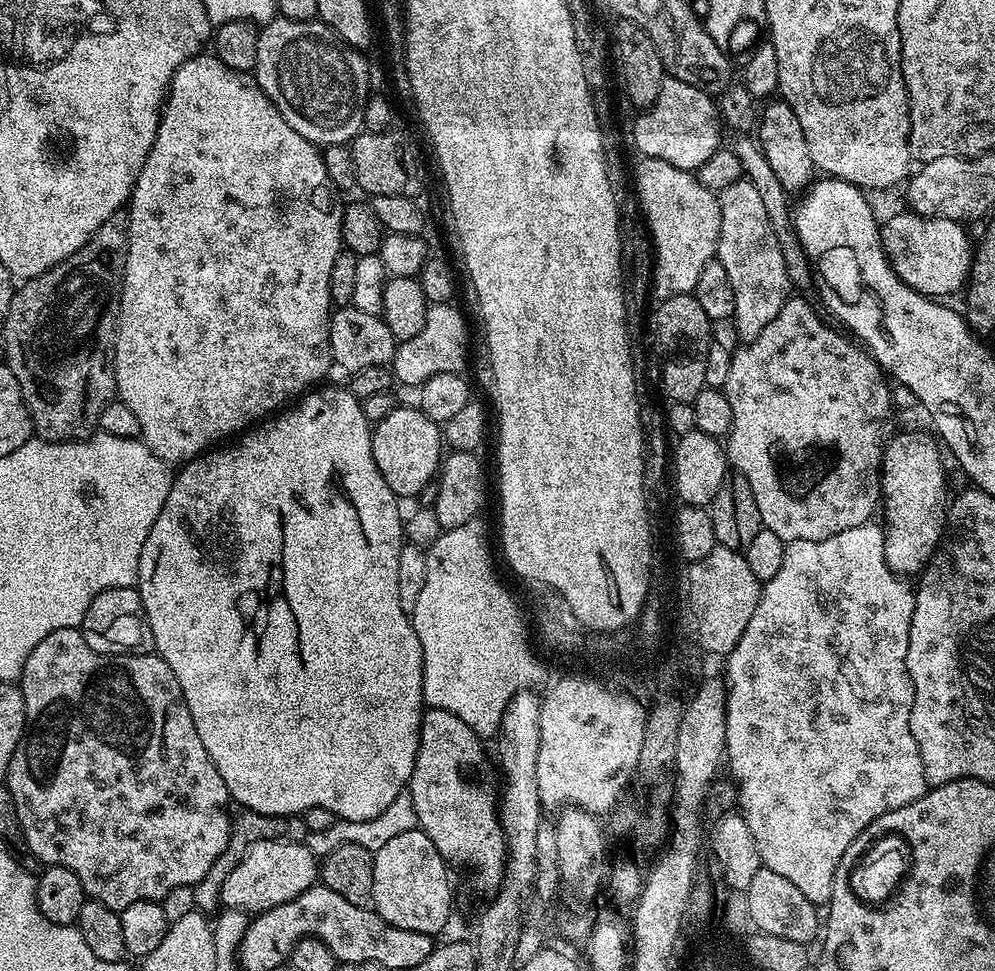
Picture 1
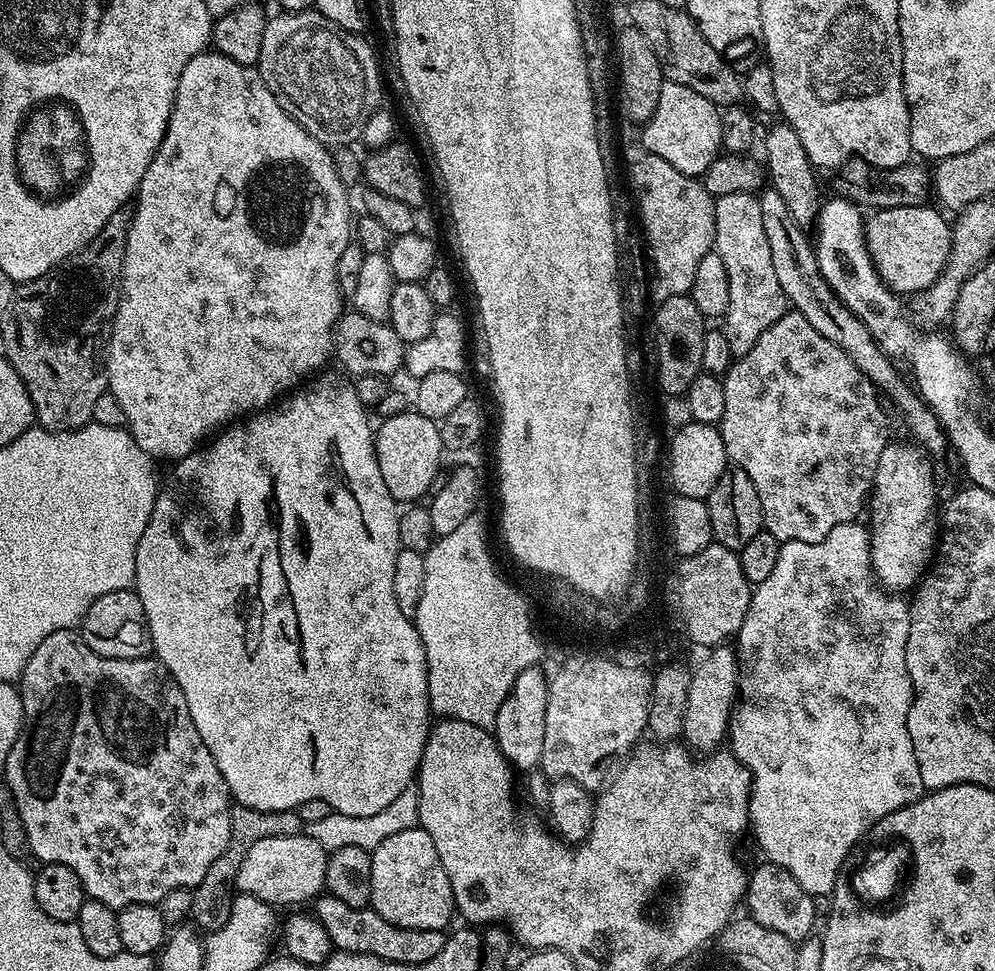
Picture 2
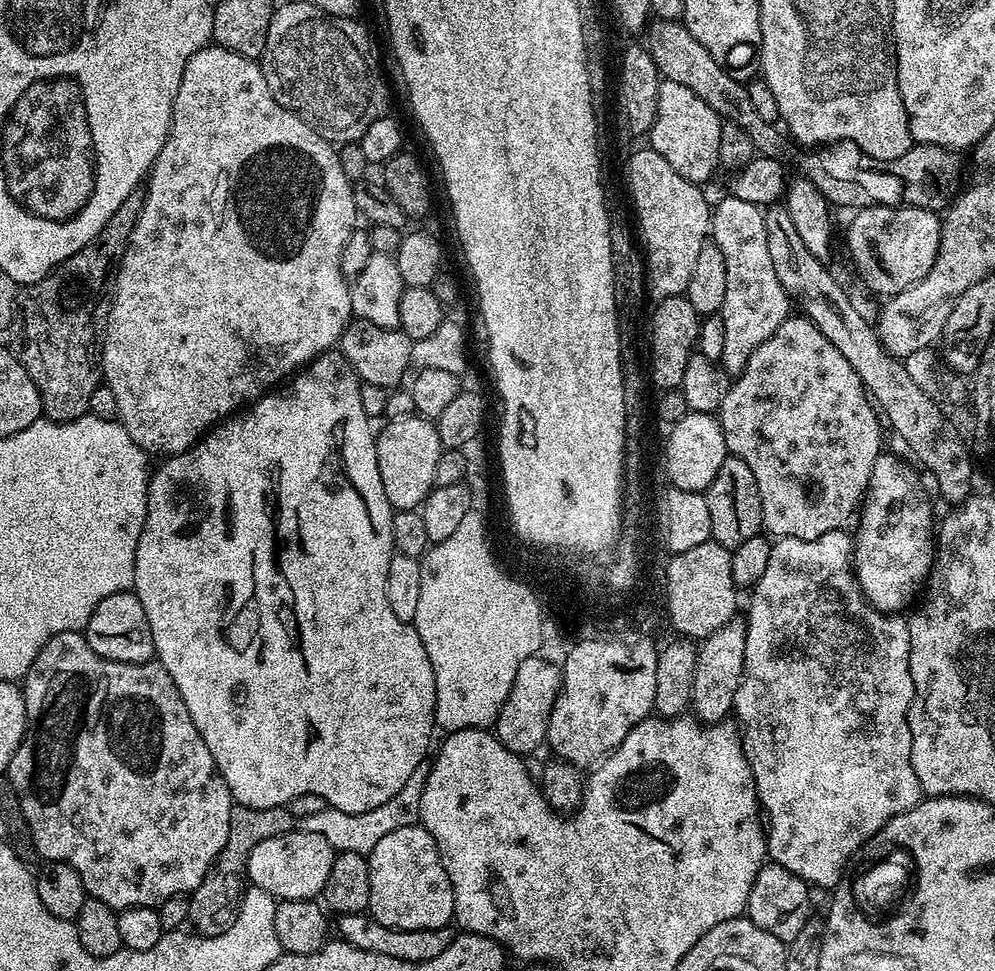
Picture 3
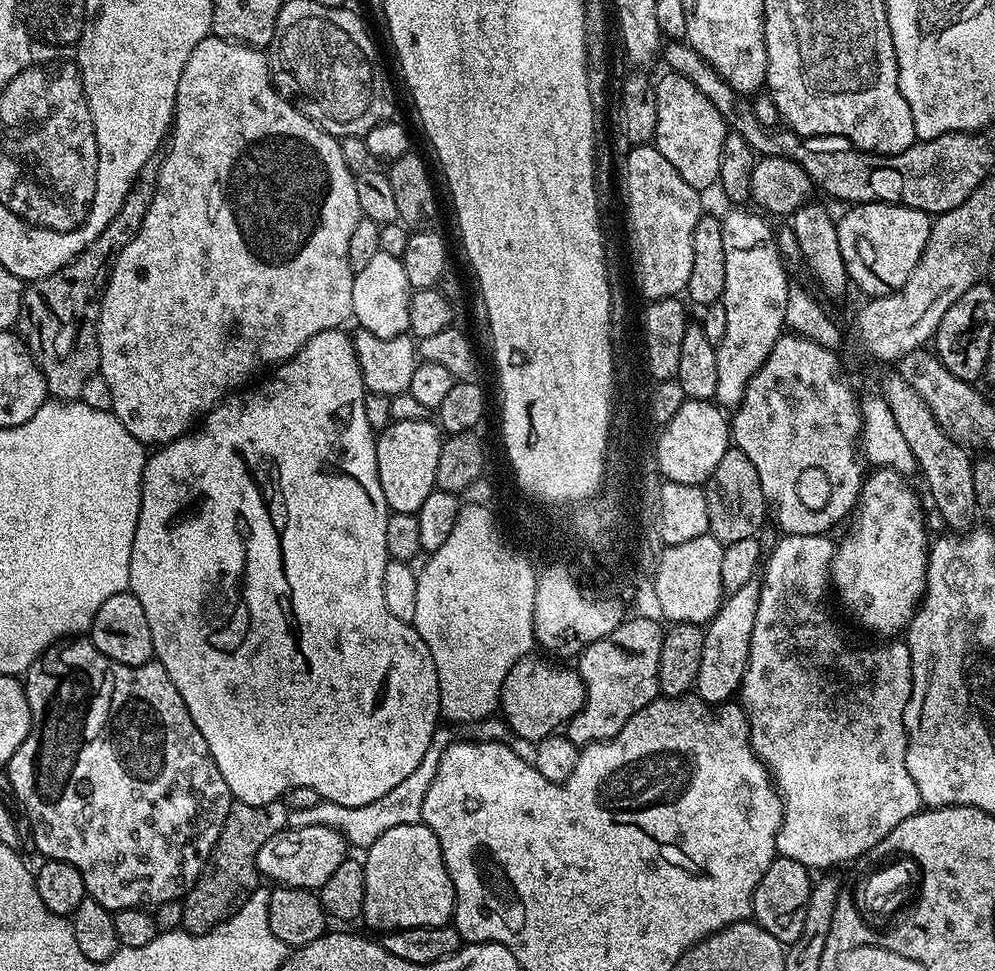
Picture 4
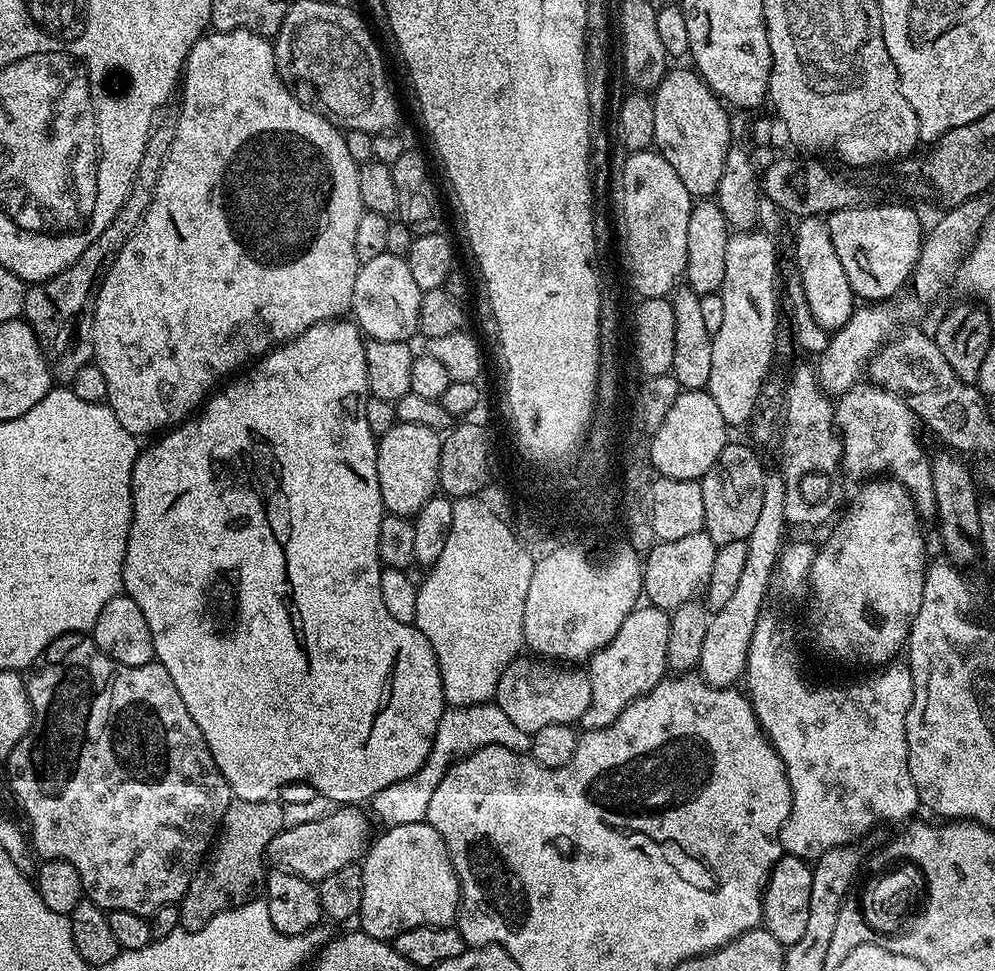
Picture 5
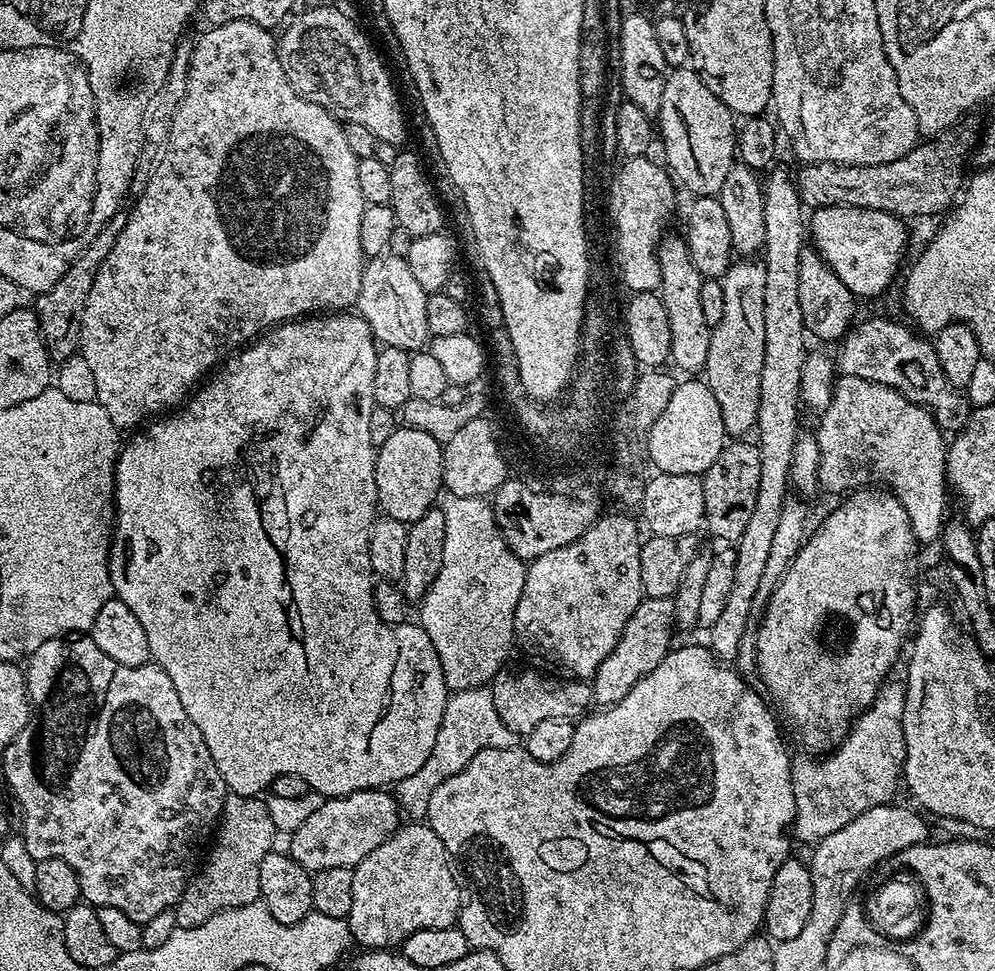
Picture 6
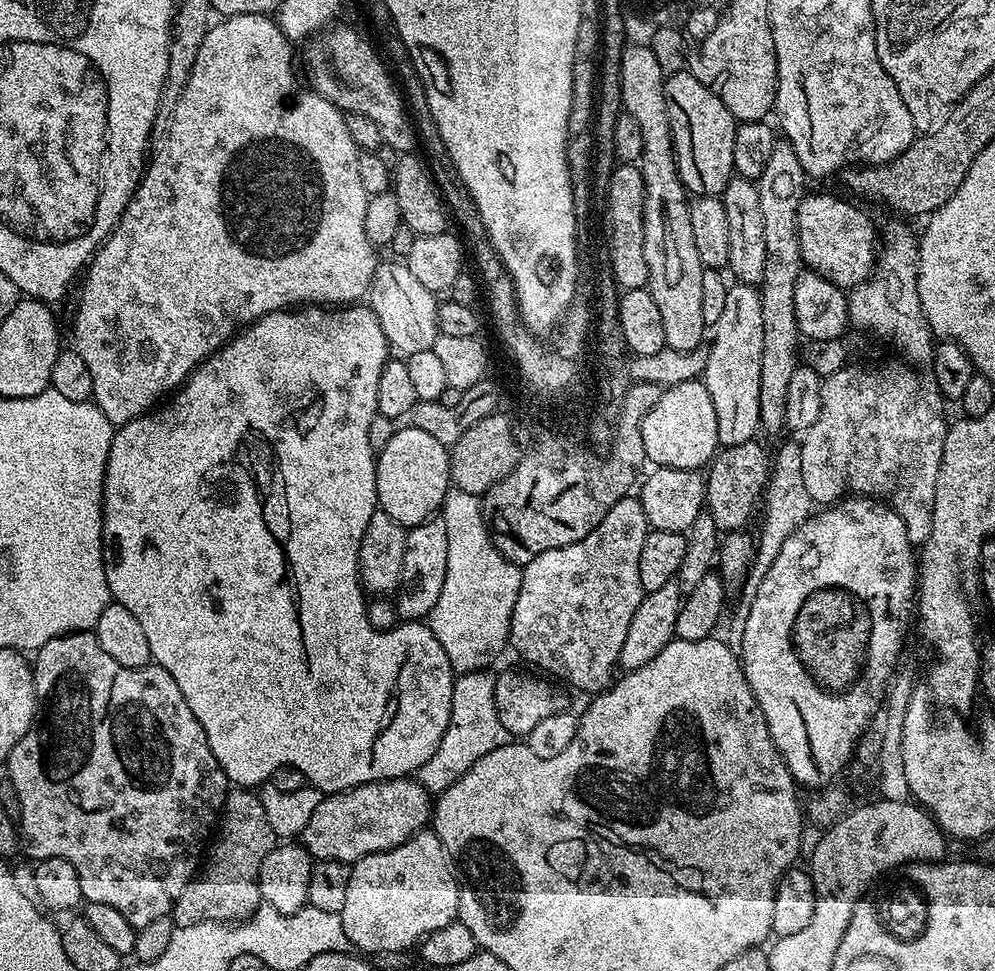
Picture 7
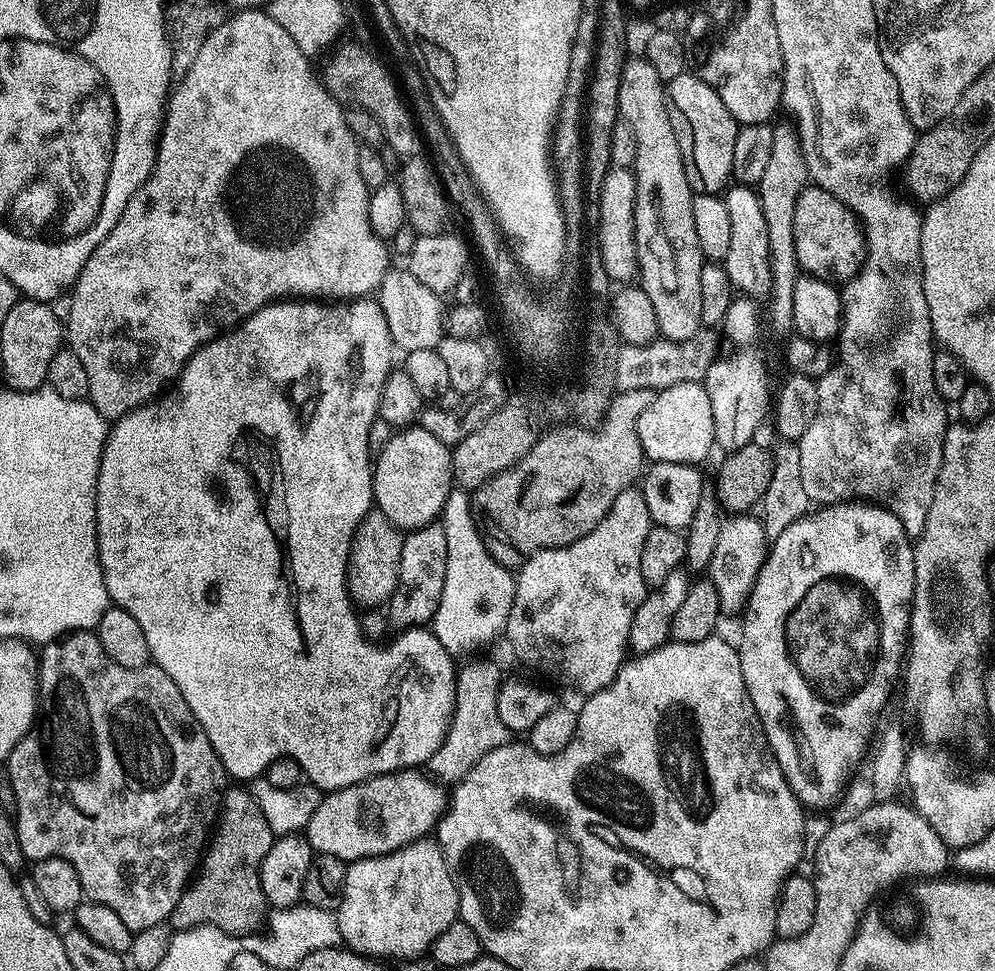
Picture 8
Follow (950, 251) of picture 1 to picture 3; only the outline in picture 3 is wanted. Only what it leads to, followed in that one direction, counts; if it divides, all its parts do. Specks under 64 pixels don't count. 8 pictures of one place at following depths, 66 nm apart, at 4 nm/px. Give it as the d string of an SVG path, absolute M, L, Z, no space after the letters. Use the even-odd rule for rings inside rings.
M873 204L870 208L861 208L848 224L848 252L852 255L852 264L864 284L880 298L887 298L906 290L914 282L918 282L934 266L934 258L938 258L940 249L941 217L930 208L891 208L881 204Z

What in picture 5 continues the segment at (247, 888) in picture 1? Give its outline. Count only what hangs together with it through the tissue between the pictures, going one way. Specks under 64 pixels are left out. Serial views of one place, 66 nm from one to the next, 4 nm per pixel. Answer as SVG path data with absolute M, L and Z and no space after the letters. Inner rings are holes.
M340 806L330 814L318 818L318 822L302 822L302 826L293 828L284 828L270 842L268 847L267 859L272 860L277 869L281 872L293 872L302 878L313 882L319 882L334 874L334 870L342 870L342 866L350 866L357 863L363 857L370 844L370 835L368 836L369 817L360 813L361 809L356 806Z

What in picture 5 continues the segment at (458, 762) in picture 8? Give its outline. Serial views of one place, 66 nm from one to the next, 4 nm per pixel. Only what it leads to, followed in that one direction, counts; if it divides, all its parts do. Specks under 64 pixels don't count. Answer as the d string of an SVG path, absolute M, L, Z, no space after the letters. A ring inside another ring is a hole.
M495 702L465 708L445 707L438 722L438 730L434 734L434 742L430 746L430 754L426 754L426 762L422 762L422 766L418 766L418 770L414 770L410 778L402 778L402 782L394 782L375 793L371 797L371 815L376 815L381 820L381 825L389 828L406 826L406 822L427 821L430 798L434 790L438 790L438 782L442 782L442 778L457 760L462 760L471 752L477 752L486 746L502 746L506 750L528 754L532 750L532 737L525 731L518 730Z

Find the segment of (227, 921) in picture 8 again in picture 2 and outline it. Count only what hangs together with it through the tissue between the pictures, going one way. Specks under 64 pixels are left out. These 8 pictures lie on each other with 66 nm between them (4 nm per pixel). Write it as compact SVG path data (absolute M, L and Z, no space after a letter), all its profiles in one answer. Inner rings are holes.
M243 806L232 809L232 833L228 849L206 870L206 878L198 882L198 886L192 889L194 906L192 907L191 923L197 929L205 933L216 932L226 922L232 913L234 899L234 885L238 866L242 866L242 858L254 846L254 842L262 842L262 838L274 838L275 836L298 836L301 835L302 825L299 811L290 812L267 812L266 810L254 810Z

